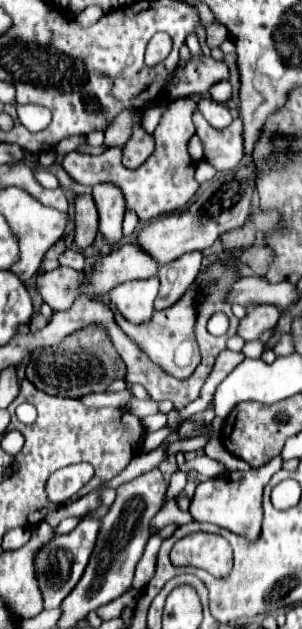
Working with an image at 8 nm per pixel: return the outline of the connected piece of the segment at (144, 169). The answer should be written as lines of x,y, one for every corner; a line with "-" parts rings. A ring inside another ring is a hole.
193,98
171,100
159,120
159,126
153,132
155,152
147,158
147,162
143,166
139,166
135,170
129,170
121,164
121,146
109,148
107,152
103,152
99,156
73,150
73,152
65,154
63,168
79,184
95,186
97,182
111,182
111,184
119,186
125,194
127,210
135,210
139,220
143,220
143,222
149,222
163,214
175,212
175,210
183,208
195,196
195,192
199,188
199,184
193,178
195,164
191,162
191,158
187,154
187,118
191,118
193,112
195,112

